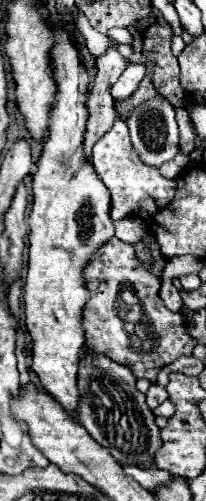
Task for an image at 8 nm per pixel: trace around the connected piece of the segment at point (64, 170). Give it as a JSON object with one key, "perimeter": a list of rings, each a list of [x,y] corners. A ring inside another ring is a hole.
{"perimeter":[[[67,30],[63,36],[55,32],[55,46],[53,46],[53,68],[55,68],[55,84],[57,84],[57,102],[51,112],[49,120],[49,138],[43,146],[43,154],[39,160],[39,168],[33,176],[33,210],[29,214],[29,270],[23,286],[23,300],[25,300],[25,326],[33,338],[33,372],[39,376],[43,388],[67,410],[75,412],[79,402],[77,392],[77,364],[85,346],[83,326],[81,326],[81,312],[89,298],[83,280],[83,266],[89,262],[93,252],[105,244],[113,234],[113,222],[109,218],[109,190],[99,180],[91,164],[87,164],[83,156],[83,136],[85,136],[85,122],[87,122],[87,84],[89,72],[79,60],[79,52],[71,42]]]}

